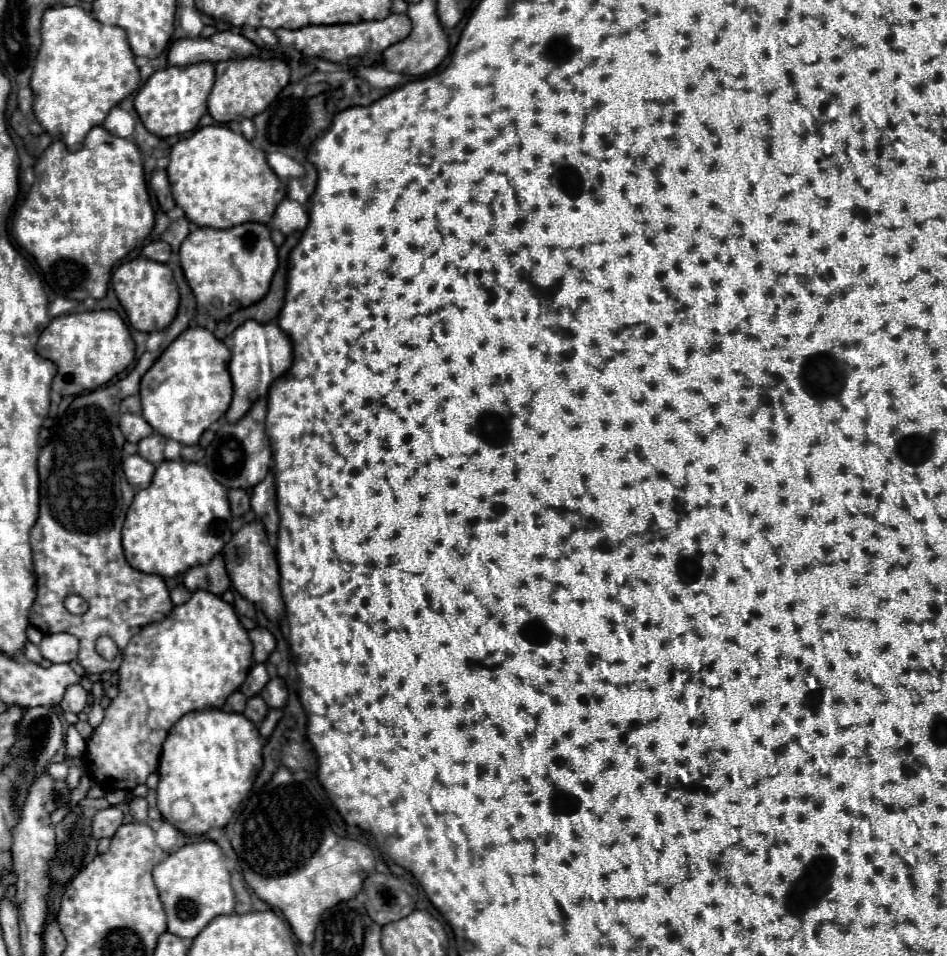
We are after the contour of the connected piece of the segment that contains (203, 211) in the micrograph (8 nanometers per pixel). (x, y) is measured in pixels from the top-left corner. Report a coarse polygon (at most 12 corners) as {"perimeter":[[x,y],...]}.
{"perimeter":[[223,125],[171,147],[197,227],[271,223],[287,197],[265,153]]}

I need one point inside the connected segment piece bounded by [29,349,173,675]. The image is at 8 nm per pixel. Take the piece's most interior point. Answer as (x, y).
(76, 541)

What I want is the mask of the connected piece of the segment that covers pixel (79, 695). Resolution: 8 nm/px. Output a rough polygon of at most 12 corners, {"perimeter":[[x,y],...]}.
{"perimeter":[[81,685],[65,691],[61,709],[81,713],[87,707],[87,691]]}

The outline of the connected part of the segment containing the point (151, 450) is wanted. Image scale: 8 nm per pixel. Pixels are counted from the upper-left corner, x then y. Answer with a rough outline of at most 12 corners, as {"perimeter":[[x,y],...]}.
{"perimeter":[[165,437],[139,441],[139,455],[153,465],[165,461]]}

